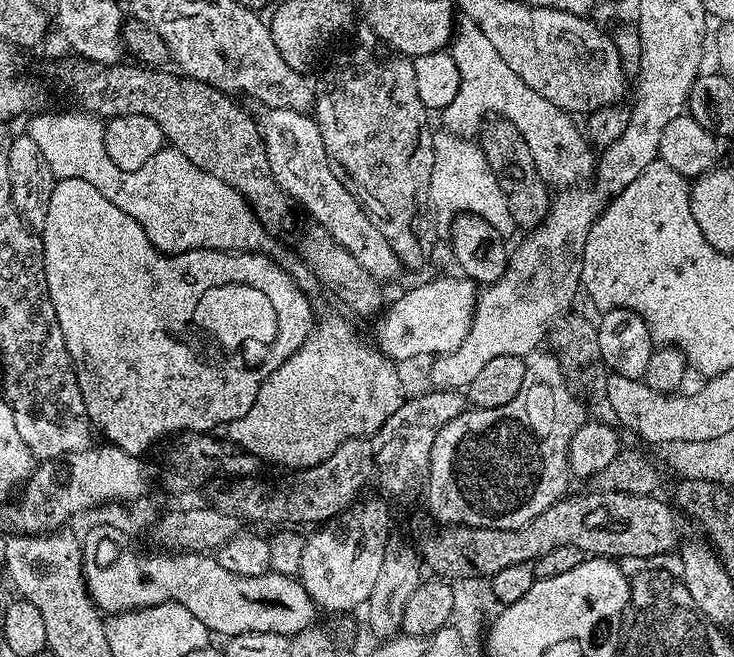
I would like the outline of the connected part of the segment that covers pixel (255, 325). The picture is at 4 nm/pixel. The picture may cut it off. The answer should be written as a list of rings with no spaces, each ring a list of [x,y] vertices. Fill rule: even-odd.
[[[66,178],[53,183],[42,239],[50,302],[54,302],[54,314],[58,318],[58,326],[62,326],[62,338],[66,338],[66,350],[76,371],[78,390],[82,390],[82,402],[86,402],[86,414],[95,431],[99,435],[101,432],[107,443],[126,450],[131,456],[143,457],[144,451],[151,444],[158,443],[163,436],[175,437],[177,434],[193,432],[212,434],[217,431],[215,428],[223,429],[242,418],[246,410],[254,406],[254,398],[258,398],[258,390],[267,382],[270,374],[274,374],[278,366],[282,366],[300,349],[314,327],[312,304],[307,294],[292,281],[290,273],[283,272],[270,257],[264,256],[268,254],[263,251],[223,252],[213,248],[171,254],[160,252],[150,242],[150,238],[146,238],[146,230],[142,230],[142,226],[138,226],[138,222],[134,222],[126,210],[118,210],[110,197],[82,178]]]

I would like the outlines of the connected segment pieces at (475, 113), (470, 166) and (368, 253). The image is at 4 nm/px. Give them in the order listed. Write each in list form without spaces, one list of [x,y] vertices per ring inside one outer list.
[[[461,15],[458,23],[454,28],[454,35],[450,45],[450,51],[454,58],[454,64],[458,66],[460,71],[460,85],[458,86],[458,95],[454,98],[454,102],[450,102],[450,106],[446,106],[442,110],[444,116],[444,124],[452,132],[457,132],[460,136],[475,137],[481,131],[482,125],[485,123],[487,112],[493,112],[493,117],[501,120],[508,120],[514,126],[518,126],[518,130],[522,134],[522,138],[526,138],[526,146],[530,146],[530,154],[534,154],[534,166],[538,166],[538,174],[542,174],[542,178],[549,186],[556,184],[564,184],[560,186],[576,186],[581,182],[588,182],[593,179],[594,173],[598,168],[598,160],[594,153],[593,145],[590,143],[587,135],[583,131],[576,129],[576,124],[571,115],[548,101],[537,91],[532,90],[530,86],[522,82],[514,71],[506,66],[506,61],[494,50],[493,43],[482,34],[482,30],[478,28],[474,21]]]
[[[450,132],[433,133],[434,138],[434,170],[431,171],[429,203],[433,209],[452,212],[451,215],[469,214],[482,217],[504,237],[511,237],[516,227],[510,214],[509,204],[497,177],[486,162],[483,148],[473,139],[466,140]]]
[[[270,108],[263,114],[265,116],[264,120],[262,119],[262,135],[268,155],[268,165],[272,171],[272,176],[276,179],[276,185],[287,193],[293,201],[299,202],[300,200],[301,204],[312,214],[311,219],[326,229],[347,252],[354,254],[356,261],[373,278],[381,282],[394,279],[399,272],[402,272],[398,254],[394,254],[390,242],[386,242],[386,238],[382,238],[382,230],[378,230],[378,226],[374,226],[367,210],[346,190],[346,186],[338,181],[330,169],[329,156],[326,154],[321,132],[318,130],[315,119],[309,113],[294,111],[289,108]]]

